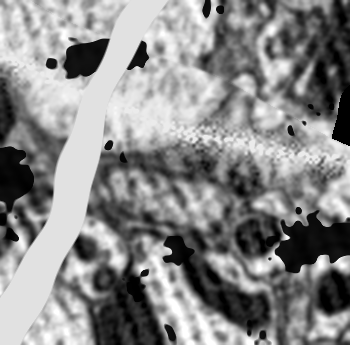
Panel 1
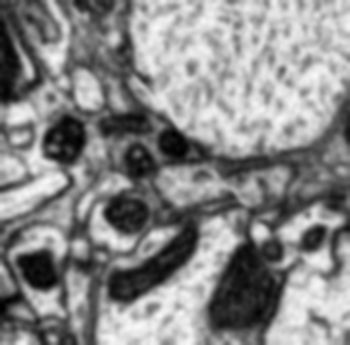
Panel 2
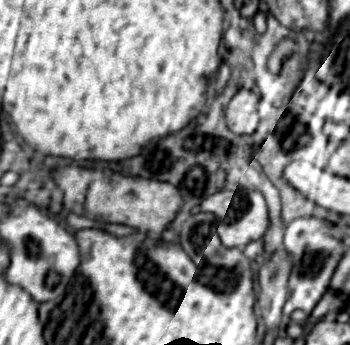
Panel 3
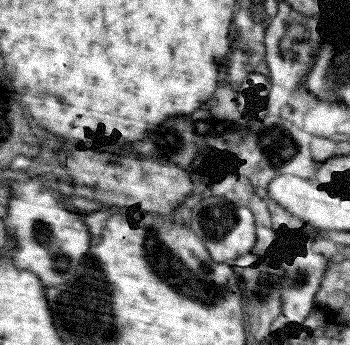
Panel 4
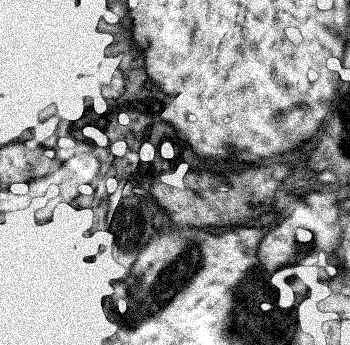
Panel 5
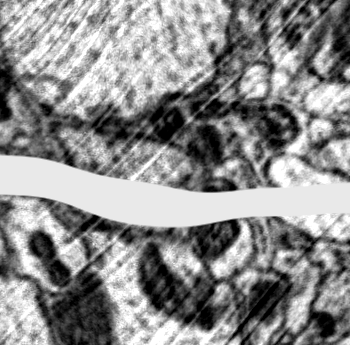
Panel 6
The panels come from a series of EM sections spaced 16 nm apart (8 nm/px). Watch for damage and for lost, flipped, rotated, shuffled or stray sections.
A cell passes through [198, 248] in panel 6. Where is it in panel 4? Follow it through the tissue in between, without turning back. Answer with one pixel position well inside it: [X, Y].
[229, 230]

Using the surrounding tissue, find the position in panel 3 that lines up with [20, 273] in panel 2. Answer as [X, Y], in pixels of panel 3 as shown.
[329, 265]

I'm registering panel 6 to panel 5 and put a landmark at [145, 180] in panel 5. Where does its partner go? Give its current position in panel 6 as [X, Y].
[199, 160]

